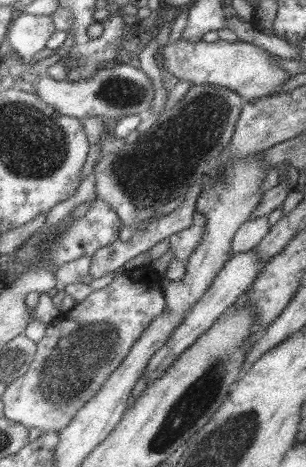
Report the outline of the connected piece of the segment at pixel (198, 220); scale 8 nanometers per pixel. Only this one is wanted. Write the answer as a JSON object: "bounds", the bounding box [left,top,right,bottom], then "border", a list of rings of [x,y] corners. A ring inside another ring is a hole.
{"bounds":[167,214,206,265],"border":[[[193,214],[191,225],[186,229],[173,233],[167,240],[169,247],[173,251],[172,259],[177,259],[181,265],[187,265],[189,253],[197,247],[198,242],[202,239],[206,219],[203,214]]]}

